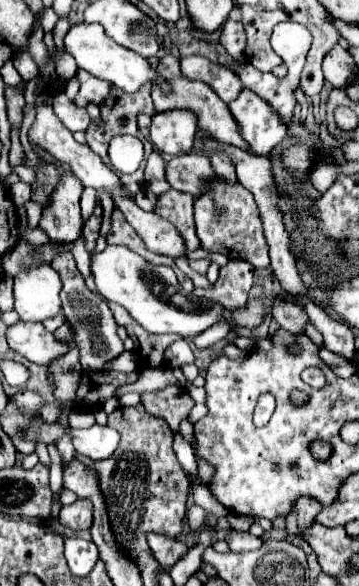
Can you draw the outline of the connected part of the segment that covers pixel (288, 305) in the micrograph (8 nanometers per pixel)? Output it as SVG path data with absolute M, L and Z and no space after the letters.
M274 297L270 301L270 313L274 315L276 323L290 333L300 333L304 329L304 325L308 323L306 313L296 303L292 303L284 297Z

